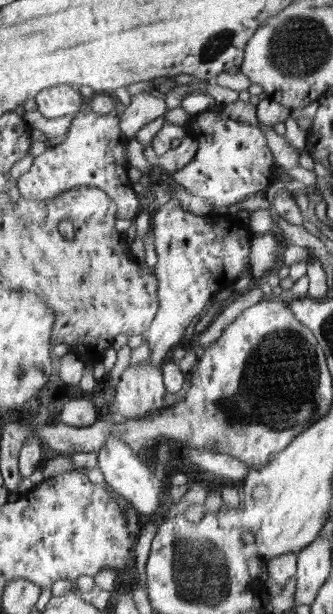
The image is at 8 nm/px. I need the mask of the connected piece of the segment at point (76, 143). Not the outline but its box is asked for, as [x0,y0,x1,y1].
[17,109,141,220]

